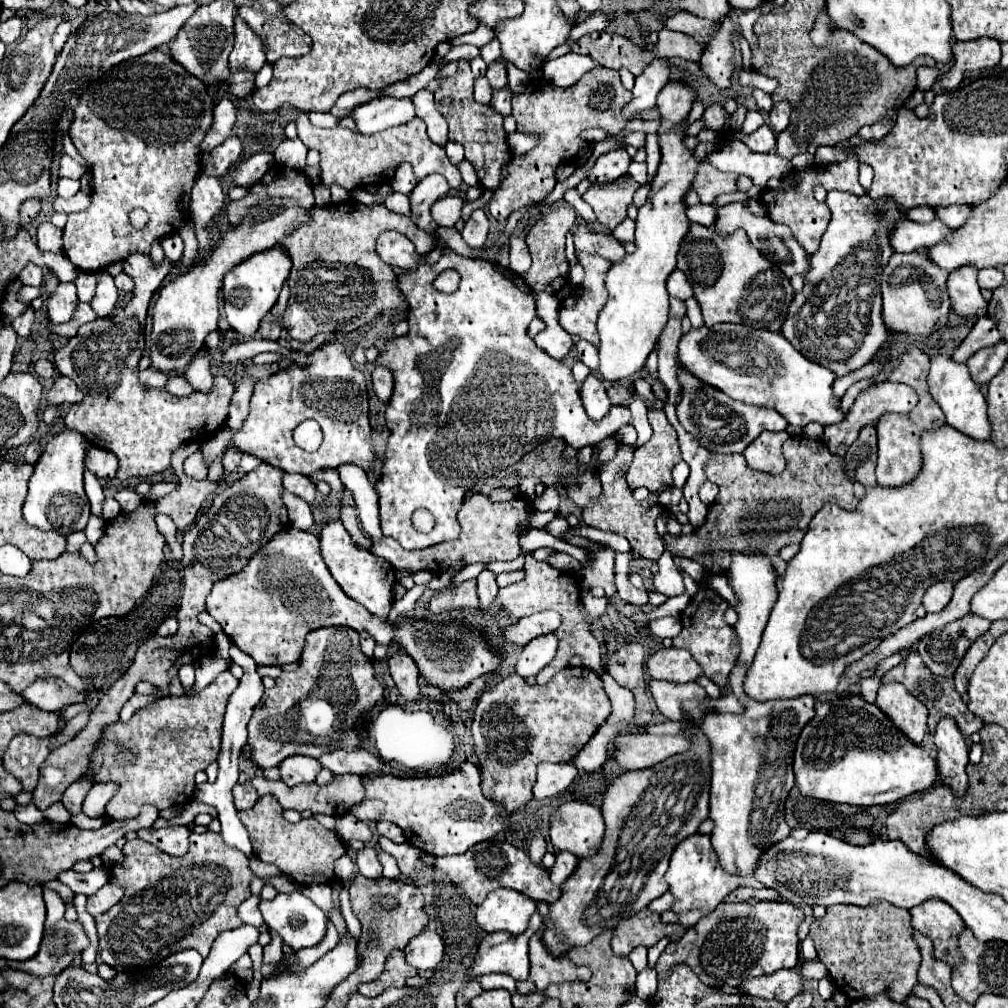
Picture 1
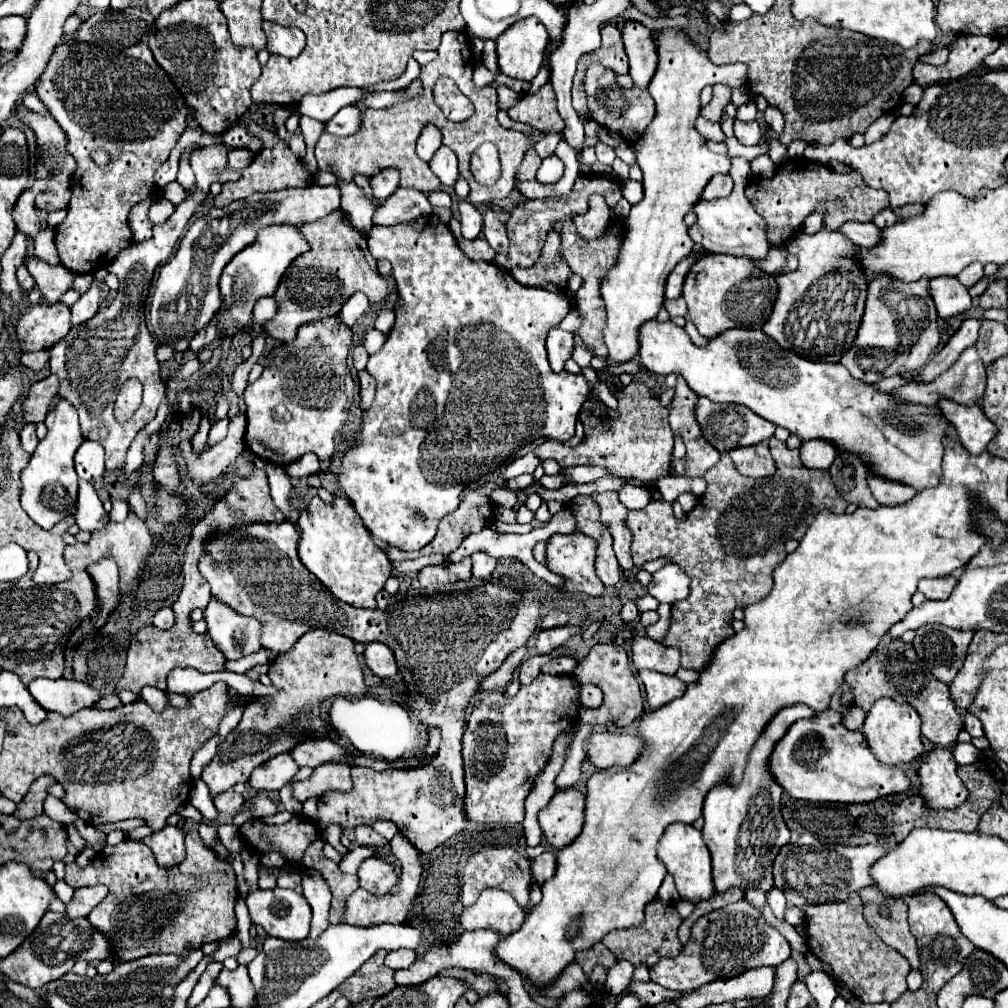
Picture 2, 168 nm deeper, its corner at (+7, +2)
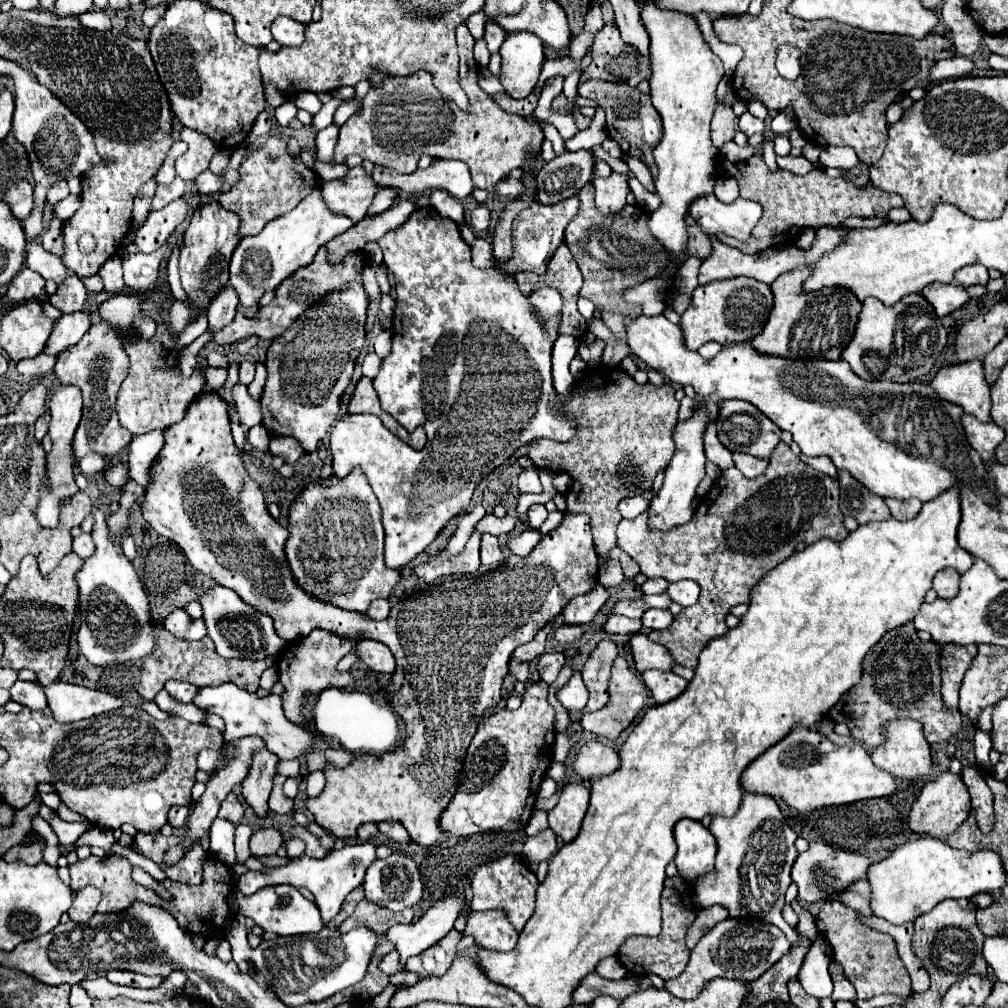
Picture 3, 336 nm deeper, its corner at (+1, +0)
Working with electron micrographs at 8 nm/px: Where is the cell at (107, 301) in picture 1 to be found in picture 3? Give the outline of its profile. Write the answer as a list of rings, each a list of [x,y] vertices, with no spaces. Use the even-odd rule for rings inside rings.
[[[84,311],[62,315],[56,321],[56,329],[52,329],[52,337],[48,339],[48,345],[44,347],[44,353],[58,355],[70,345],[76,345],[82,335],[90,329],[90,315]]]

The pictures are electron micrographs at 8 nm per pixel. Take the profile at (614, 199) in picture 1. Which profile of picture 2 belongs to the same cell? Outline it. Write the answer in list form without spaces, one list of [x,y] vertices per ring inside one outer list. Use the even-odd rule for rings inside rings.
[[[584,175],[584,177],[578,177],[576,183],[574,183],[574,189],[568,197],[564,199],[546,199],[546,201],[522,201],[520,205],[516,205],[512,209],[512,215],[508,219],[508,237],[510,237],[510,251],[508,255],[496,255],[496,265],[500,265],[502,269],[512,269],[516,265],[520,267],[530,267],[536,263],[536,259],[540,257],[540,249],[542,249],[542,243],[548,235],[548,231],[552,229],[552,221],[560,221],[564,217],[570,217],[570,215],[578,215],[578,213],[586,213],[588,211],[588,197],[590,195],[602,195],[608,203],[608,207],[614,209],[614,205],[622,199],[622,185],[618,179],[606,179],[606,175]]]

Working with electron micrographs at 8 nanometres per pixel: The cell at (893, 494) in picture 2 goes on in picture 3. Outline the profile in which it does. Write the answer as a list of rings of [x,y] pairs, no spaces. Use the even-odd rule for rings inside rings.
[[[886,499],[886,505],[892,511],[892,517],[898,521],[906,521],[912,519],[914,515],[920,513],[922,503],[918,499],[906,499],[906,501],[898,501],[898,499]]]

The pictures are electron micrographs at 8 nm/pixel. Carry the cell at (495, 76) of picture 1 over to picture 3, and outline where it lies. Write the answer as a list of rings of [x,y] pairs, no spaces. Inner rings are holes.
[[[486,21],[484,39],[486,39],[486,43],[488,43],[488,51],[490,51],[490,53],[496,53],[496,51],[500,49],[500,45],[504,43],[506,33],[504,33],[504,29],[500,29],[498,25],[492,25],[490,21]]]

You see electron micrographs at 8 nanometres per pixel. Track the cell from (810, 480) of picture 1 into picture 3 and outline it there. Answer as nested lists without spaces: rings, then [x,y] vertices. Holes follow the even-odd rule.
[[[780,443],[776,451],[770,457],[766,473],[762,473],[756,479],[744,477],[736,467],[724,469],[720,477],[714,481],[712,489],[700,499],[700,505],[696,507],[694,517],[668,531],[668,533],[652,533],[648,531],[648,515],[642,513],[636,519],[622,519],[616,531],[618,547],[626,551],[638,565],[640,571],[652,579],[652,577],[664,577],[668,583],[680,581],[680,579],[692,579],[700,585],[702,593],[696,605],[682,609],[680,615],[676,615],[674,623],[664,631],[650,631],[650,639],[654,643],[664,645],[674,661],[678,661],[684,667],[694,669],[698,663],[698,655],[704,649],[704,645],[720,637],[728,631],[724,617],[728,615],[730,607],[738,603],[748,603],[750,589],[778,563],[788,559],[794,553],[794,547],[798,541],[820,541],[820,537],[828,537],[832,541],[844,541],[848,535],[848,529],[842,523],[842,513],[838,507],[840,499],[840,487],[838,481],[812,469],[810,465],[802,463],[798,455],[790,451],[786,443]]]

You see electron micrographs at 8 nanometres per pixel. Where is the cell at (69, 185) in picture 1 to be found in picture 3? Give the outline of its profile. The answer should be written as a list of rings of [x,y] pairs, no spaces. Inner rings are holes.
[[[16,179],[8,185],[8,191],[10,191],[8,205],[10,205],[12,213],[20,221],[24,221],[32,211],[32,185],[24,179]]]

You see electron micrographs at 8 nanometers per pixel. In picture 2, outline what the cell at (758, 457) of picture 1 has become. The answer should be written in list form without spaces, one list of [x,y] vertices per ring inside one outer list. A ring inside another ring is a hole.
[[[762,441],[754,447],[736,447],[728,453],[734,461],[734,467],[746,477],[770,477],[776,471],[776,463],[770,455],[768,441]]]

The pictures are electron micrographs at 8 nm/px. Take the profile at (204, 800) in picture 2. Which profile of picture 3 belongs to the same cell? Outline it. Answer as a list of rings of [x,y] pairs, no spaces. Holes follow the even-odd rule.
[[[216,819],[210,827],[210,853],[224,861],[226,865],[234,865],[236,863],[236,855],[234,855],[234,825],[230,821],[222,821]]]

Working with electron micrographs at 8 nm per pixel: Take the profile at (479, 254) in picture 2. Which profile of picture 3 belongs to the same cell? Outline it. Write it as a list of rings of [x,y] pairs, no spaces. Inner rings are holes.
[[[476,237],[470,247],[472,247],[472,263],[474,263],[474,267],[480,267],[480,269],[494,267],[494,261],[492,261],[492,247],[490,247],[490,243],[488,243],[486,239]]]

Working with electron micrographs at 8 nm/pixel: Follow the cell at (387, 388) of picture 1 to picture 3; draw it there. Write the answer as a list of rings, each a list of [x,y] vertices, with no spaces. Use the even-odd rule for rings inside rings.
[[[362,377],[348,403],[348,413],[372,413],[372,415],[378,416],[382,411],[378,395],[372,387],[372,379]]]

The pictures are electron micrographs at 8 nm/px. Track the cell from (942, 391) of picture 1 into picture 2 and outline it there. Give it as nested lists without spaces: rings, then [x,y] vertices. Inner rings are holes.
[[[940,399],[938,409],[946,421],[956,427],[960,443],[972,455],[980,455],[996,435],[996,425],[984,415],[978,405],[958,405],[952,399]]]

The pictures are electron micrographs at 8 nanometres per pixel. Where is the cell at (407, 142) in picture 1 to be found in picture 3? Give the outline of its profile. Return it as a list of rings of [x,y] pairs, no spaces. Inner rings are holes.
[[[464,23],[456,28],[456,41],[460,55],[462,89],[470,99],[468,111],[458,109],[440,93],[436,93],[432,77],[424,71],[408,77],[392,77],[388,73],[376,71],[370,77],[372,87],[360,101],[360,109],[340,129],[334,159],[342,163],[344,157],[356,153],[362,159],[372,161],[374,165],[390,167],[398,173],[414,173],[424,153],[432,157],[460,159],[466,161],[466,165],[470,167],[474,185],[486,189],[490,197],[496,197],[498,193],[494,191],[494,185],[500,179],[508,177],[514,167],[520,167],[524,163],[526,147],[532,147],[534,153],[540,151],[544,133],[526,117],[504,113],[492,101],[492,97],[480,89],[478,65],[472,57],[474,37]]]

